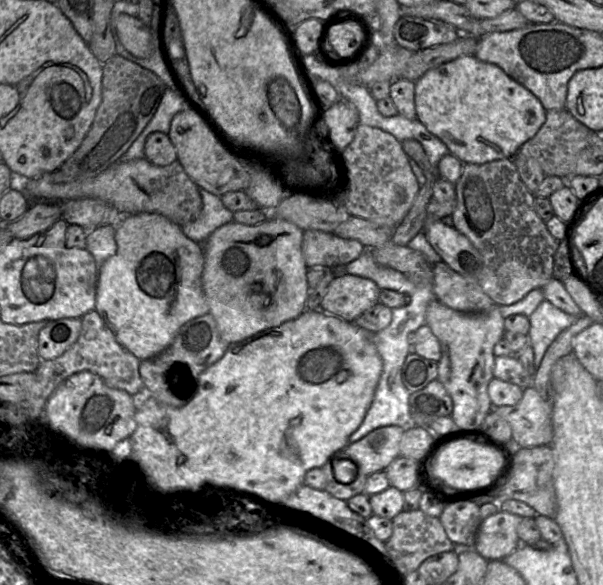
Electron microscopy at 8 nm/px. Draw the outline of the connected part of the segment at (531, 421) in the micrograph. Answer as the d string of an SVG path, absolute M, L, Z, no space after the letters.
M531 385L515 405L493 407L511 426L516 447L550 445L553 438L552 404L545 401Z

